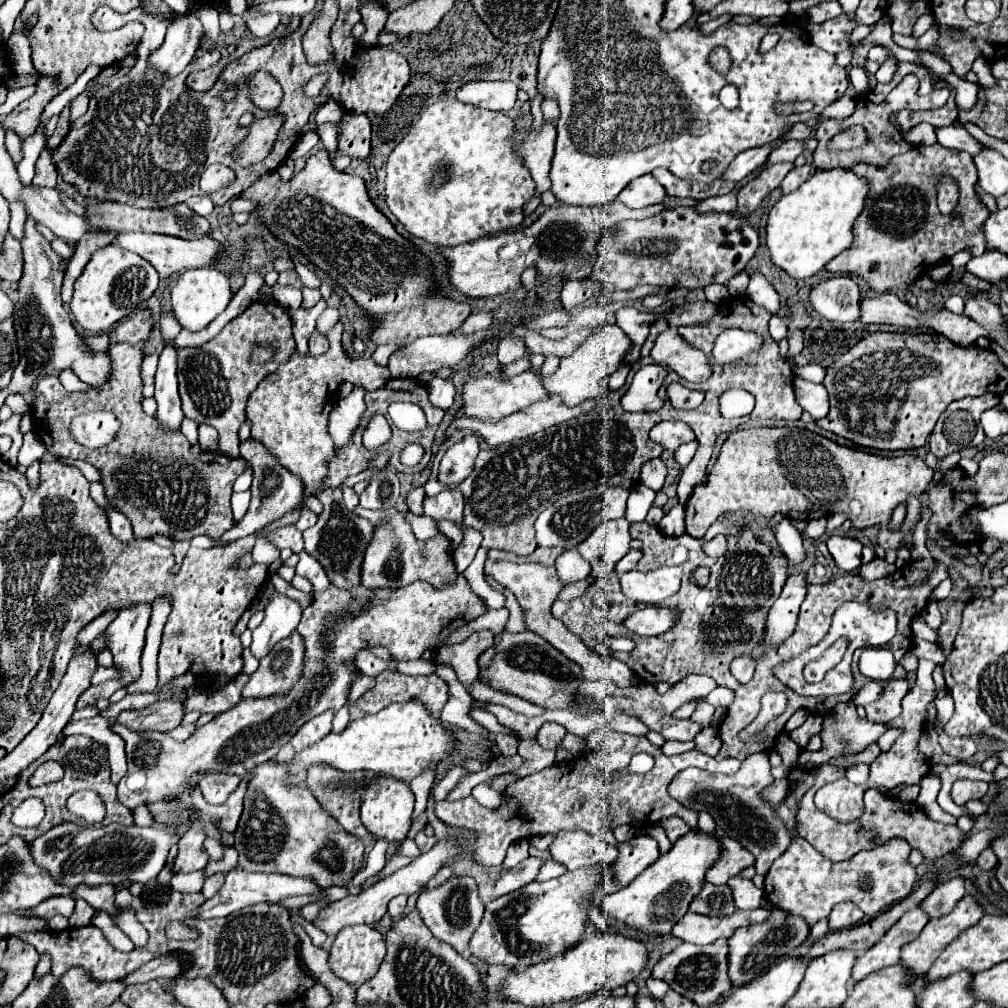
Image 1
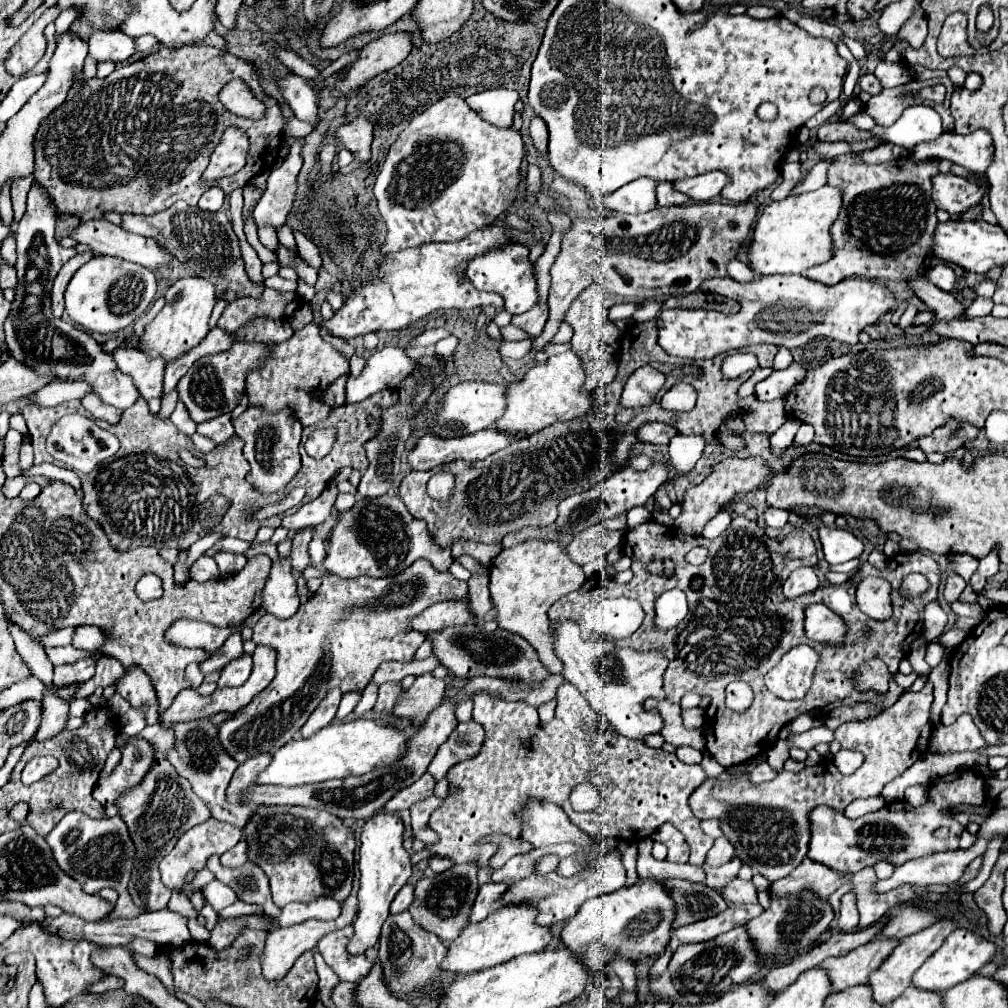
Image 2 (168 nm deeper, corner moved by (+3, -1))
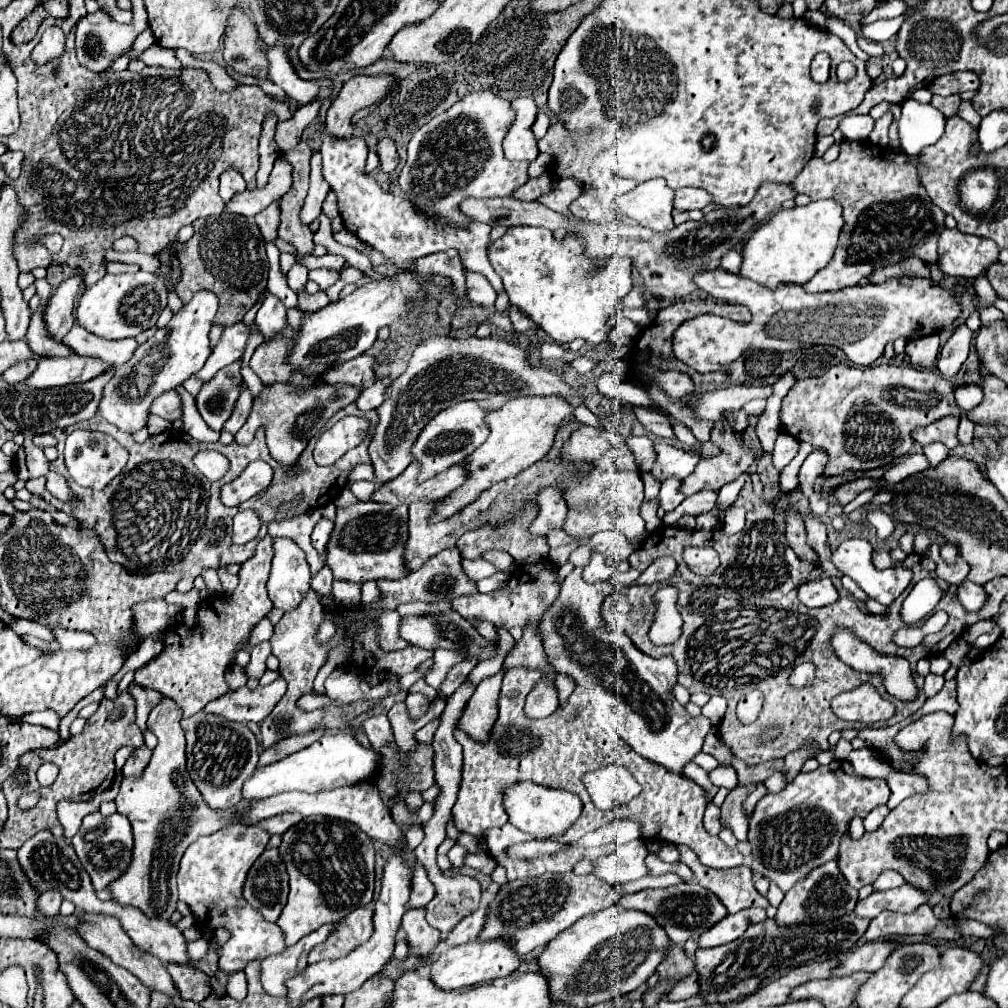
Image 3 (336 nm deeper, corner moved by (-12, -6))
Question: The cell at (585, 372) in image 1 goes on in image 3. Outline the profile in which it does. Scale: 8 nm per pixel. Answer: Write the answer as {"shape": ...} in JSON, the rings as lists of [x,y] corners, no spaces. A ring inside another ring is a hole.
{"shape":[[[521,396],[521,398],[513,398],[513,400],[505,402],[497,410],[491,410],[487,414],[487,424],[489,424],[491,434],[467,458],[469,470],[471,470],[467,484],[453,490],[443,502],[439,502],[433,520],[441,520],[441,518],[447,518],[447,516],[459,512],[461,508],[471,504],[471,500],[475,500],[491,484],[505,480],[509,476],[515,476],[515,474],[519,474],[519,470],[541,460],[551,450],[559,424],[571,416],[573,416],[573,404],[569,400],[565,400],[563,396]]]}

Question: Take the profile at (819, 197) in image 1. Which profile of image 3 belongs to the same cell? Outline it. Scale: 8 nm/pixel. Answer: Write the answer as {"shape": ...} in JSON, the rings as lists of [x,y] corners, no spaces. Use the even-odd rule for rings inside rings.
{"shape":[[[831,198],[809,202],[807,206],[795,206],[791,210],[781,210],[761,228],[757,228],[745,242],[741,276],[767,288],[775,288],[781,282],[805,284],[811,280],[811,276],[815,276],[815,272],[833,260],[841,228],[843,208]]]}

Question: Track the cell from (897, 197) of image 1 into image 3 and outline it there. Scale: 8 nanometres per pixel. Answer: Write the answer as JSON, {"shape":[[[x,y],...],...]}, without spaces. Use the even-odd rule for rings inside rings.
{"shape":[[[843,142],[839,158],[831,164],[825,164],[821,158],[811,158],[803,172],[795,178],[795,190],[799,194],[807,194],[811,200],[821,198],[835,198],[843,204],[843,232],[839,236],[839,246],[835,250],[835,256],[831,264],[823,270],[819,270],[803,288],[807,292],[827,292],[827,290],[841,290],[847,286],[855,286],[863,278],[867,278],[871,272],[883,266],[899,264],[901,260],[907,260],[911,256],[921,258],[925,264],[933,266],[937,264],[937,240],[939,232],[945,228],[945,212],[933,204],[927,190],[919,182],[919,172],[915,166],[907,162],[905,154],[897,154],[883,148],[859,148],[857,142]]]}

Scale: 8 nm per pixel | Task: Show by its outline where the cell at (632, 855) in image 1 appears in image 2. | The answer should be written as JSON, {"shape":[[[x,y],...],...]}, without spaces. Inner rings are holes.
{"shape":[[[614,851],[606,859],[594,861],[592,869],[582,871],[580,875],[574,875],[574,877],[562,877],[558,873],[546,873],[546,875],[532,873],[530,877],[518,879],[508,885],[508,891],[504,893],[504,899],[500,899],[500,905],[504,907],[504,905],[512,905],[512,903],[532,903],[538,909],[536,923],[554,925],[554,923],[560,923],[560,921],[572,917],[584,901],[618,891],[624,885],[624,881],[626,881],[626,871],[622,865],[622,857],[618,851]]]}

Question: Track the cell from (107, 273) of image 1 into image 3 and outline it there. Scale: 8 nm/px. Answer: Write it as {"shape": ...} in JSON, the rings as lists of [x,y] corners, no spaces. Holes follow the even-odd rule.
{"shape":[[[135,272],[135,274],[105,274],[97,284],[87,288],[75,310],[75,318],[79,324],[95,336],[107,340],[119,338],[135,338],[139,332],[153,328],[161,310],[167,306],[167,290],[161,280],[157,280],[149,272]]]}

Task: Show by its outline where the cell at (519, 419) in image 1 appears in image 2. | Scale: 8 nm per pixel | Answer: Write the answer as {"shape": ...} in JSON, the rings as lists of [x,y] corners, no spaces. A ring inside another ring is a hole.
{"shape":[[[484,429],[484,431],[464,435],[464,437],[456,437],[456,439],[440,439],[440,437],[424,435],[424,437],[418,439],[414,449],[408,453],[408,465],[410,465],[408,471],[430,471],[430,469],[436,469],[436,467],[440,467],[444,463],[452,463],[452,461],[458,461],[458,459],[468,461],[468,463],[476,463],[476,461],[482,461],[488,455],[508,447],[514,441],[516,441],[516,437],[504,435],[504,433],[494,431],[494,429]]]}

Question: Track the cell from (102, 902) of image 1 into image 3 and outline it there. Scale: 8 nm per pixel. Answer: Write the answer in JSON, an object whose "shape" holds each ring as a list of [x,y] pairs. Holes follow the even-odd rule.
{"shape":[[[163,964],[163,966],[175,980],[175,986],[179,988],[179,992],[185,1000],[201,1002],[211,992],[211,984],[209,984],[211,978],[207,974],[203,974],[201,970],[193,970],[189,966],[181,966],[181,964]]]}

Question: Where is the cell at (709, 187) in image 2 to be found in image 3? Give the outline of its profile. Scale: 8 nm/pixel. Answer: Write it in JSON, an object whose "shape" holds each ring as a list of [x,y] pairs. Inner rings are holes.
{"shape":[[[679,188],[675,192],[675,208],[677,210],[703,210],[713,202],[713,196],[703,188]]]}

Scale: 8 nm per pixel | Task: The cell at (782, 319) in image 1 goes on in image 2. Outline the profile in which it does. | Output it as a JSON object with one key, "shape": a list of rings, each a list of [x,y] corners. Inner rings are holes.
{"shape":[[[780,347],[780,351],[778,351],[778,355],[776,355],[776,359],[774,359],[774,365],[772,365],[772,369],[784,369],[784,367],[788,367],[792,363],[792,355],[790,355],[790,351],[786,349],[786,347]]]}

